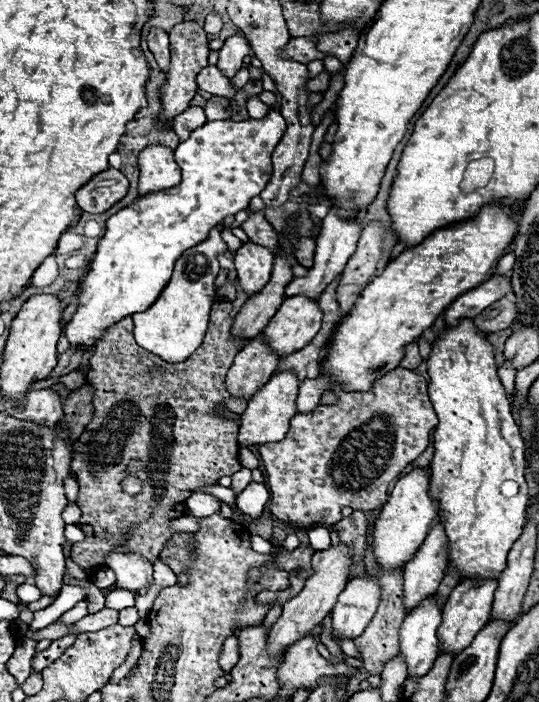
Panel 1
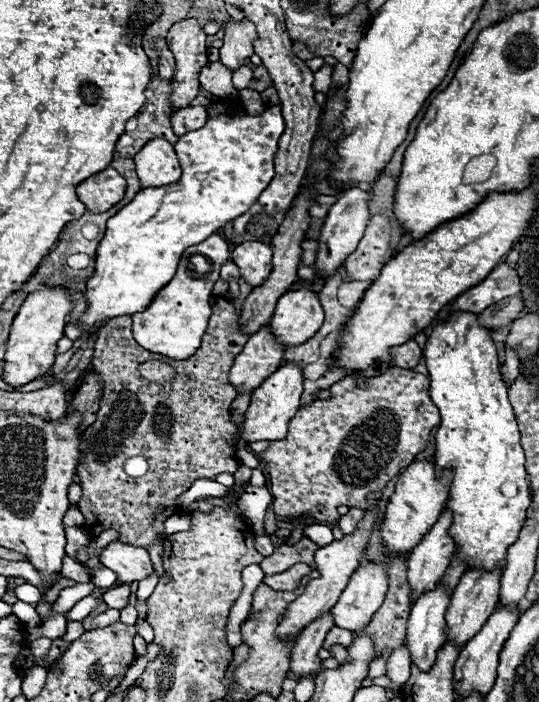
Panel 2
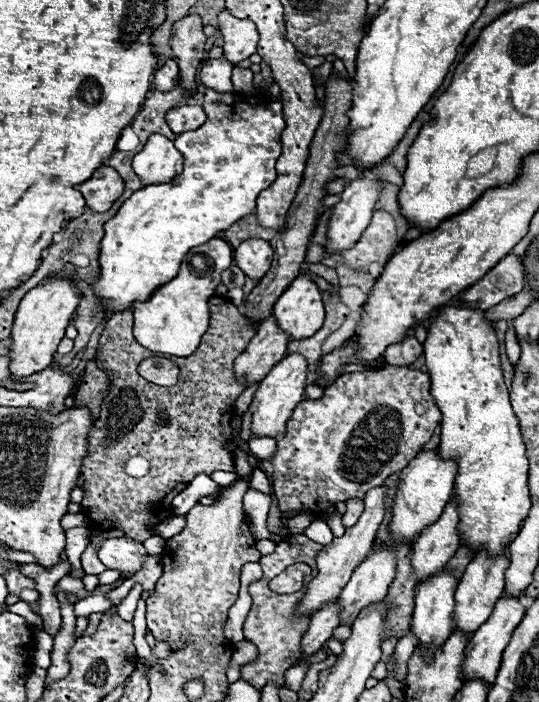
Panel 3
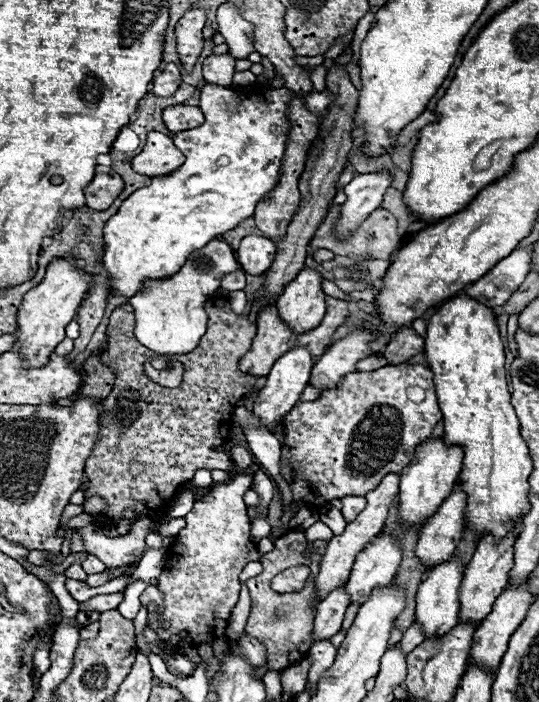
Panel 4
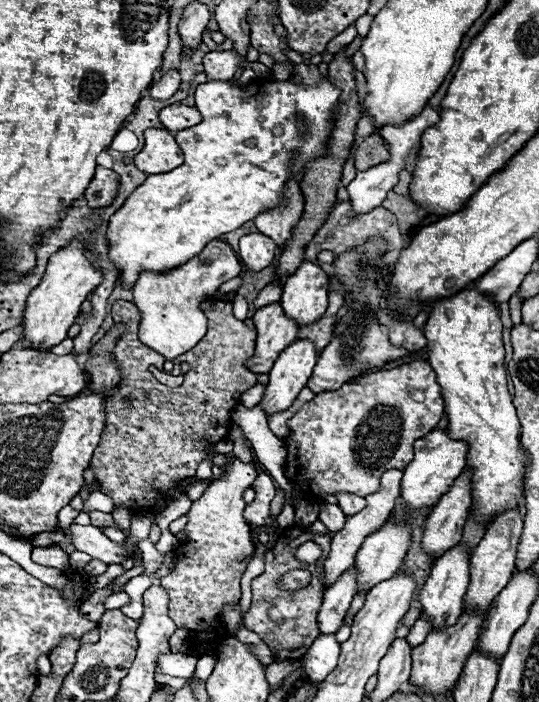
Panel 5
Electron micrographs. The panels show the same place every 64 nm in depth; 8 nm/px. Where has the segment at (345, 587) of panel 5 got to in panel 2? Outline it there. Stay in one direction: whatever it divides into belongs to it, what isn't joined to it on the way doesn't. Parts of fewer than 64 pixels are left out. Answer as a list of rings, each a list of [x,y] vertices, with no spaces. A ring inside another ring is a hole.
[[[326,612],[320,618],[316,618],[314,622],[310,622],[300,632],[300,636],[296,640],[296,648],[292,650],[290,672],[298,674],[300,678],[320,672],[318,650],[322,648],[322,642],[332,626],[334,626],[334,616],[330,612]]]

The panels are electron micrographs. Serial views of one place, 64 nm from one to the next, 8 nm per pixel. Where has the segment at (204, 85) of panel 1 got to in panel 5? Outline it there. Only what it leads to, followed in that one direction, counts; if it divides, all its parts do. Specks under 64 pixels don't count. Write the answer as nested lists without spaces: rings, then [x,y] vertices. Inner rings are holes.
[[[216,50],[208,52],[204,56],[204,72],[208,80],[224,80],[228,82],[234,72],[238,70],[240,62],[244,62],[244,56],[236,50]]]

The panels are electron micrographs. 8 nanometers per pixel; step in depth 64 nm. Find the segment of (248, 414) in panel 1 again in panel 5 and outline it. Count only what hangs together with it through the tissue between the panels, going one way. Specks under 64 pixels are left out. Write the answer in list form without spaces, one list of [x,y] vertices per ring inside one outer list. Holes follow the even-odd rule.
[[[296,340],[278,356],[270,370],[266,394],[260,402],[268,414],[282,412],[296,400],[298,392],[312,376],[316,358],[318,352],[312,340]]]

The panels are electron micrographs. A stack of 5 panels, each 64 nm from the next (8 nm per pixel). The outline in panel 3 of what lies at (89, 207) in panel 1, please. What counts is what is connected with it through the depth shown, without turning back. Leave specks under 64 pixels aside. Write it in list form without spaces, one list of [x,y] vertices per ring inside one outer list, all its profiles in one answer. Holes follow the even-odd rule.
[[[100,166],[90,180],[78,186],[86,198],[86,206],[94,212],[106,212],[124,192],[124,180],[110,166]]]

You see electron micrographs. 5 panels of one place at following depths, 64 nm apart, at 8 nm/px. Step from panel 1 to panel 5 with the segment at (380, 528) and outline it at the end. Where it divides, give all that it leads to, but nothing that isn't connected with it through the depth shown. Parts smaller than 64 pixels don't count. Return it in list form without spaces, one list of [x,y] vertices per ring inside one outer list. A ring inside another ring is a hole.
[[[432,430],[428,436],[416,440],[414,460],[404,468],[402,478],[402,498],[406,500],[408,510],[432,508],[466,468],[466,456],[468,444],[464,440],[452,440],[448,436],[448,430]]]

